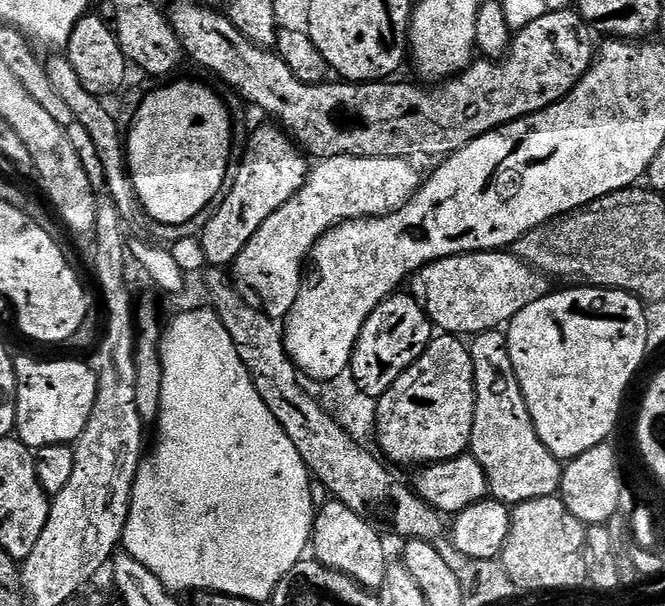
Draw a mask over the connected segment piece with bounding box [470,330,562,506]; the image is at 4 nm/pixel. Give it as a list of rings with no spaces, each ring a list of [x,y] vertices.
[[[500,330],[479,333],[471,341],[470,351],[472,380],[476,383],[470,454],[486,474],[491,499],[515,506],[534,498],[557,495],[562,464],[550,450],[546,450],[534,430],[530,410],[510,362],[505,333]]]

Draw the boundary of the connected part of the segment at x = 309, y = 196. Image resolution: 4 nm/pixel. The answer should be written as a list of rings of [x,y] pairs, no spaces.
[[[335,156],[316,160],[311,165],[302,190],[266,222],[250,238],[234,262],[234,280],[249,297],[268,300],[275,294],[290,306],[300,289],[302,269],[312,248],[321,237],[348,220],[362,220],[365,216],[385,216],[397,212],[416,195],[422,176],[416,173],[415,163],[404,158],[385,156]]]

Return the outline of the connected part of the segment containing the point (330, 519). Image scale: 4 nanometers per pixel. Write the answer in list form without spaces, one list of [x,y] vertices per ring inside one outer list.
[[[329,499],[329,504],[319,505],[312,521],[310,552],[335,572],[341,572],[357,584],[369,590],[385,587],[390,557],[384,553],[384,540],[372,524],[364,521],[337,499]]]

